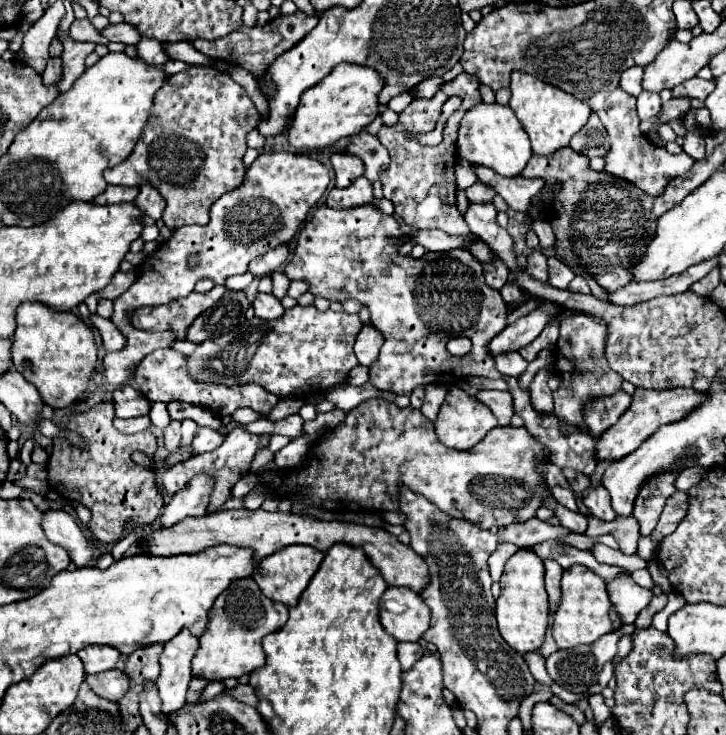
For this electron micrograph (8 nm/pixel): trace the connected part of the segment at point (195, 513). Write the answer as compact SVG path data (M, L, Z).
M197 473L189 483L173 495L171 503L165 507L161 515L161 525L171 527L171 523L177 523L185 517L201 517L207 513L209 495L213 491L213 475Z

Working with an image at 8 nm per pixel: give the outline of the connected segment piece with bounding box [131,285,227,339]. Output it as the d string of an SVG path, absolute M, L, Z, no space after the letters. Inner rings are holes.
M215 285L209 293L193 293L185 299L179 299L177 303L169 305L151 305L151 307L139 307L133 313L131 323L137 329L145 331L167 331L171 329L177 339L185 339L185 331L189 323L203 311L211 309L223 295L227 287Z

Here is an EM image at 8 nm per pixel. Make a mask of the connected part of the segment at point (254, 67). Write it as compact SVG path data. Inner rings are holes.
M297 11L293 15L281 15L277 19L271 19L267 25L255 25L255 27L241 27L221 39L215 41L197 41L195 47L213 57L213 59L225 59L225 61L233 61L239 67L247 69L249 73L255 75L255 79L259 79L265 71L265 67L269 67L281 53L289 51L295 43L299 43L315 25L319 23L319 15L307 15L303 11Z

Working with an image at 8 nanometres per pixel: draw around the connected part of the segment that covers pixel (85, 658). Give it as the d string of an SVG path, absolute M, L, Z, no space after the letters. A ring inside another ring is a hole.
M87 645L83 647L77 657L83 661L85 667L85 675L93 675L93 673L101 673L101 671L109 671L117 665L121 653L115 647L97 647L97 645Z

